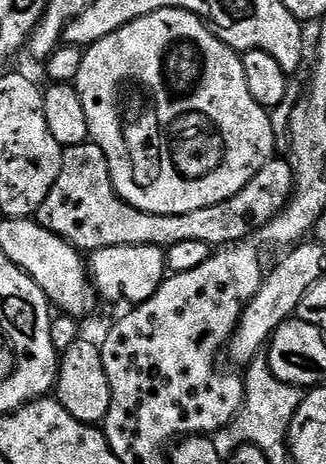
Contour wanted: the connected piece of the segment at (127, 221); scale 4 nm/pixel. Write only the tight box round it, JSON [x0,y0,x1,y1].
[35,142,295,253]

